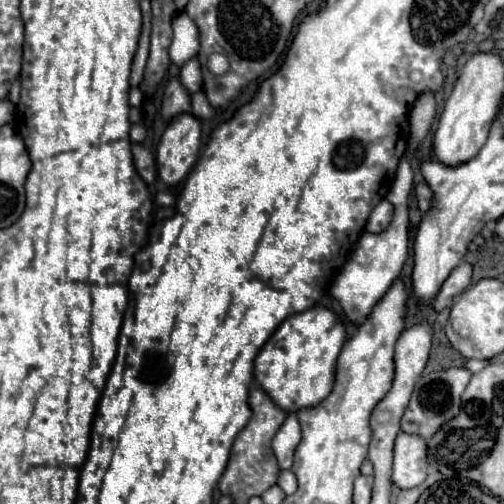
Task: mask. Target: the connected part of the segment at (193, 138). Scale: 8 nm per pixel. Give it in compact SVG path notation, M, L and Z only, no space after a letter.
M177 115L165 129L157 147L159 179L167 187L179 185L197 161L201 141L199 119L193 115Z

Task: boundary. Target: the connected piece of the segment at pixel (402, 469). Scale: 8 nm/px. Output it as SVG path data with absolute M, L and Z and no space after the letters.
M399 433L395 441L393 483L401 489L417 487L427 477L427 441L419 435Z

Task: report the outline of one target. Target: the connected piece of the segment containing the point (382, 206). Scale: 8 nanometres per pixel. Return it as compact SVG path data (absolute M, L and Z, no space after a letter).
M383 199L383 201L371 211L371 215L369 215L369 219L367 219L367 229L369 229L369 233L381 233L381 231L385 231L385 229L389 227L389 223L391 223L391 217L393 217L393 205L391 205L387 199Z

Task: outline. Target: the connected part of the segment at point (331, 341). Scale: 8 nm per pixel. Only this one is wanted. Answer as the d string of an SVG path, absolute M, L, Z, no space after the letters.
M311 307L303 313L289 315L289 319L285 319L285 323L281 323L281 327L273 333L271 341L265 343L265 347L259 351L253 367L253 377L261 385L261 389L271 397L271 401L283 411L295 413L295 409L315 407L317 403L321 403L321 399L325 399L325 395L329 395L329 387L333 387L335 363L343 347L343 341L345 341L343 323L333 311L325 307Z

